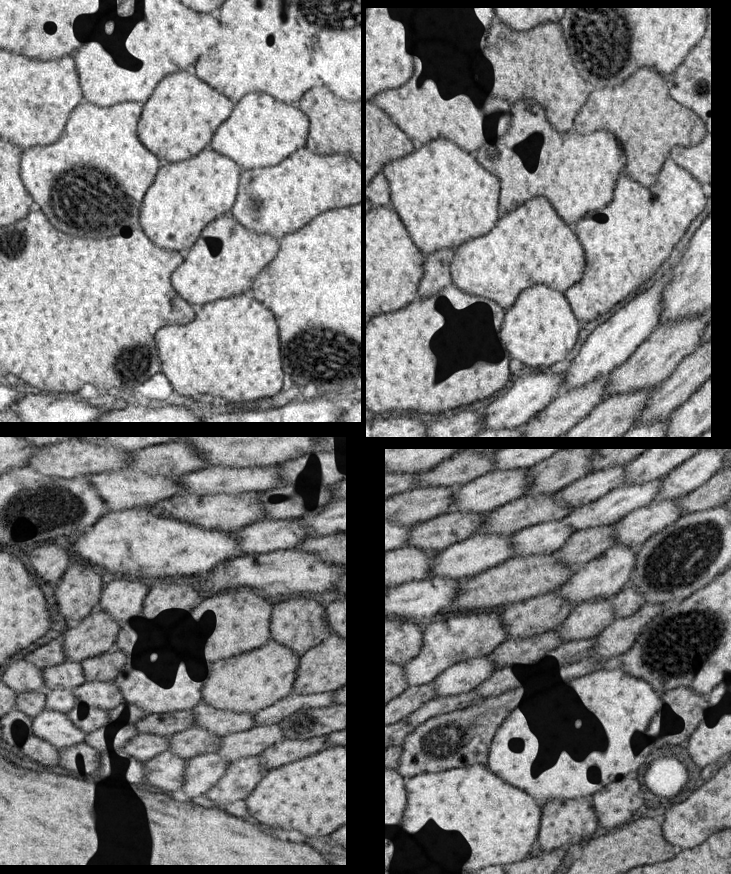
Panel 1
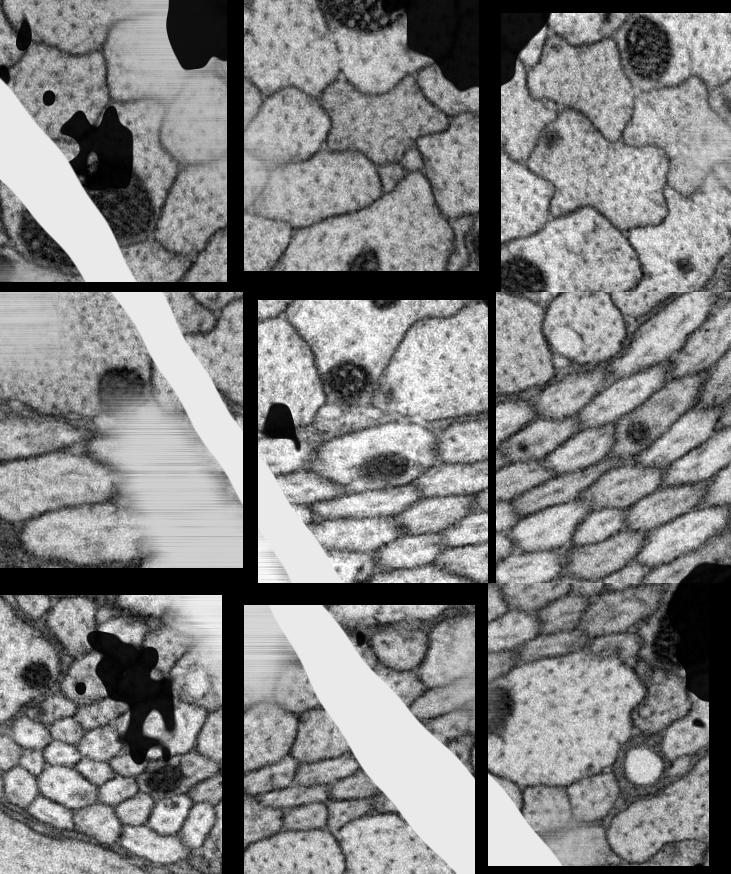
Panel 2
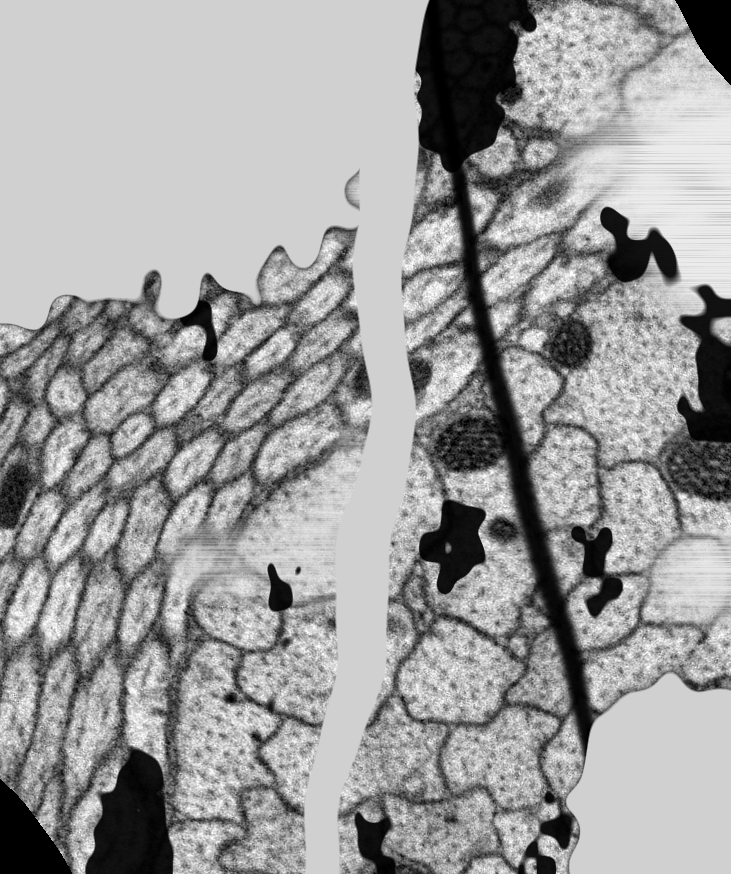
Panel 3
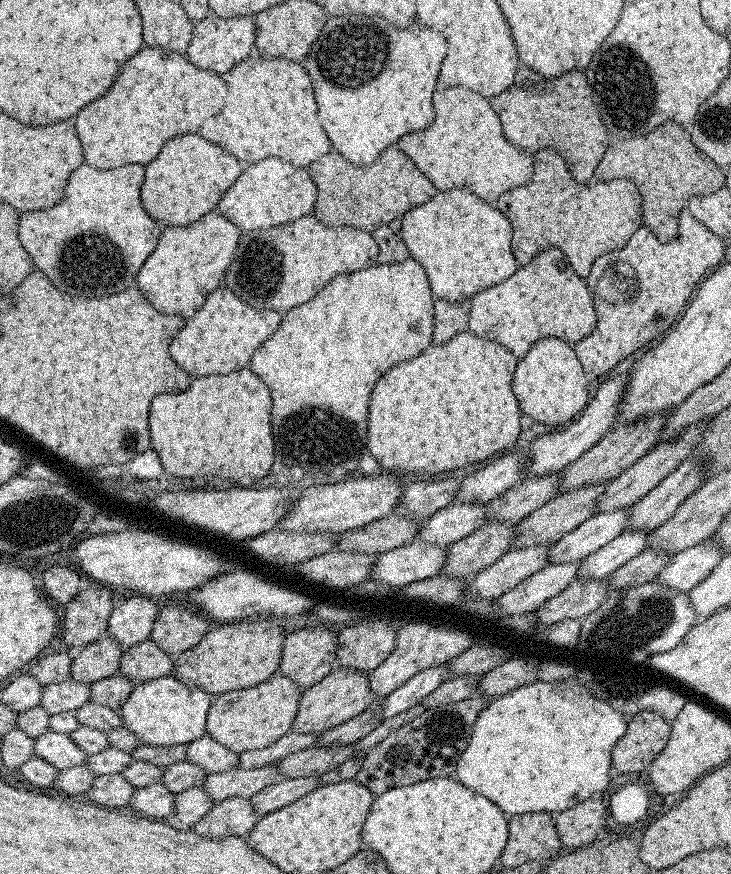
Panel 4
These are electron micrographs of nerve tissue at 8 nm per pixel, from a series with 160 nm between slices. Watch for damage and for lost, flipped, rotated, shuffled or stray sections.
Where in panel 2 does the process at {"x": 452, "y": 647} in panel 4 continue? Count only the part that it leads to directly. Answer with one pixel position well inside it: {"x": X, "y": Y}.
{"x": 457, "y": 647}

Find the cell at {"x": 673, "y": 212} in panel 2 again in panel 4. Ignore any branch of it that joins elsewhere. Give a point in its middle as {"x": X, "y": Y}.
{"x": 635, "y": 293}

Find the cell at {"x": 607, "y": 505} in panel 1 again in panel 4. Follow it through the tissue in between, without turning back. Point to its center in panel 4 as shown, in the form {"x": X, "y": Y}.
{"x": 527, "y": 596}

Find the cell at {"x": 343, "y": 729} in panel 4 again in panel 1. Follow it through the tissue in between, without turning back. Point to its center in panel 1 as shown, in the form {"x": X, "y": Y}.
{"x": 412, "y": 698}

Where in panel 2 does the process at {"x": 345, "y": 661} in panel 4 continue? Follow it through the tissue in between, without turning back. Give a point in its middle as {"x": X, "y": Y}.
{"x": 401, "y": 650}

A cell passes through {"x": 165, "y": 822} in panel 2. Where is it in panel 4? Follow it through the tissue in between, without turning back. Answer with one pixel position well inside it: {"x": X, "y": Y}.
{"x": 154, "y": 801}

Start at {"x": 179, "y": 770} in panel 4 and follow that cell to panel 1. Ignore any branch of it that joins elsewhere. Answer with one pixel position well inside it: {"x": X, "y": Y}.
{"x": 193, "y": 742}

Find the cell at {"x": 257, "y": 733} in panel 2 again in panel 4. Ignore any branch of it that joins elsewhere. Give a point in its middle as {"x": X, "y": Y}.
{"x": 248, "y": 720}

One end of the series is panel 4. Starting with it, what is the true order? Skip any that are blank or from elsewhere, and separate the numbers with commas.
4, 1, 3, 2

